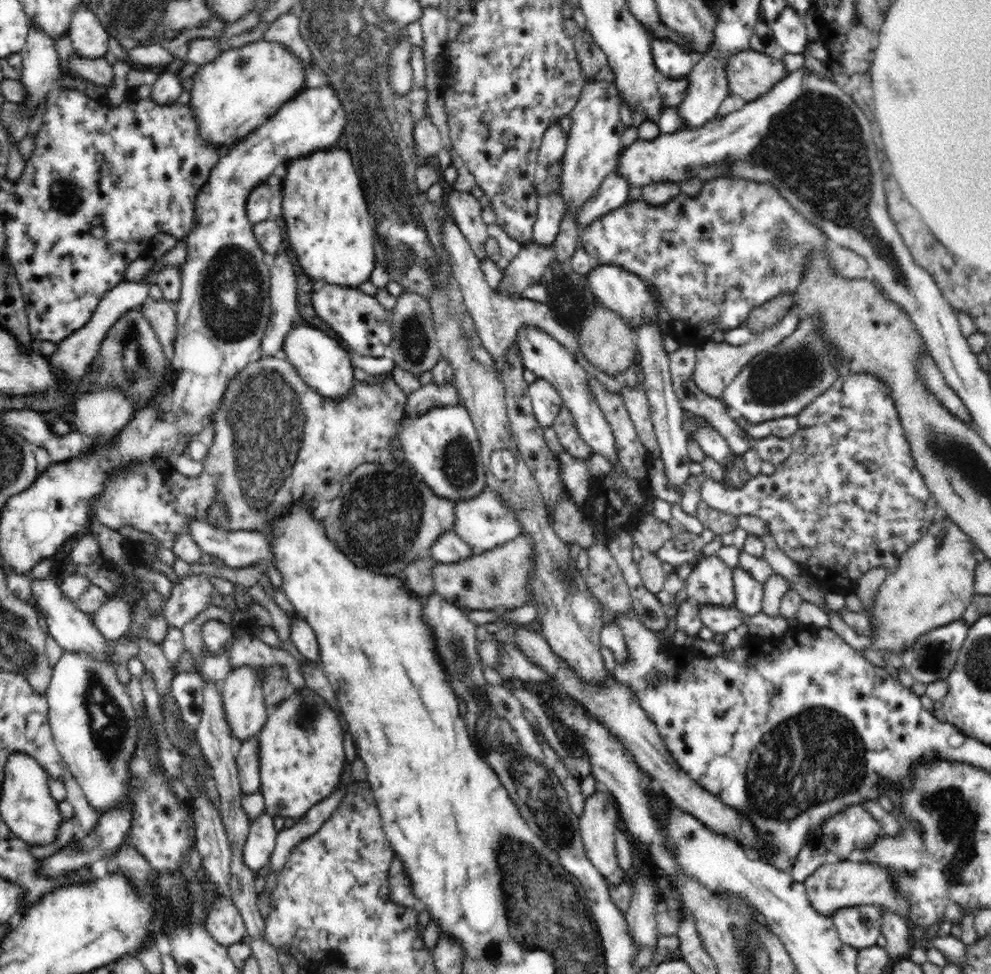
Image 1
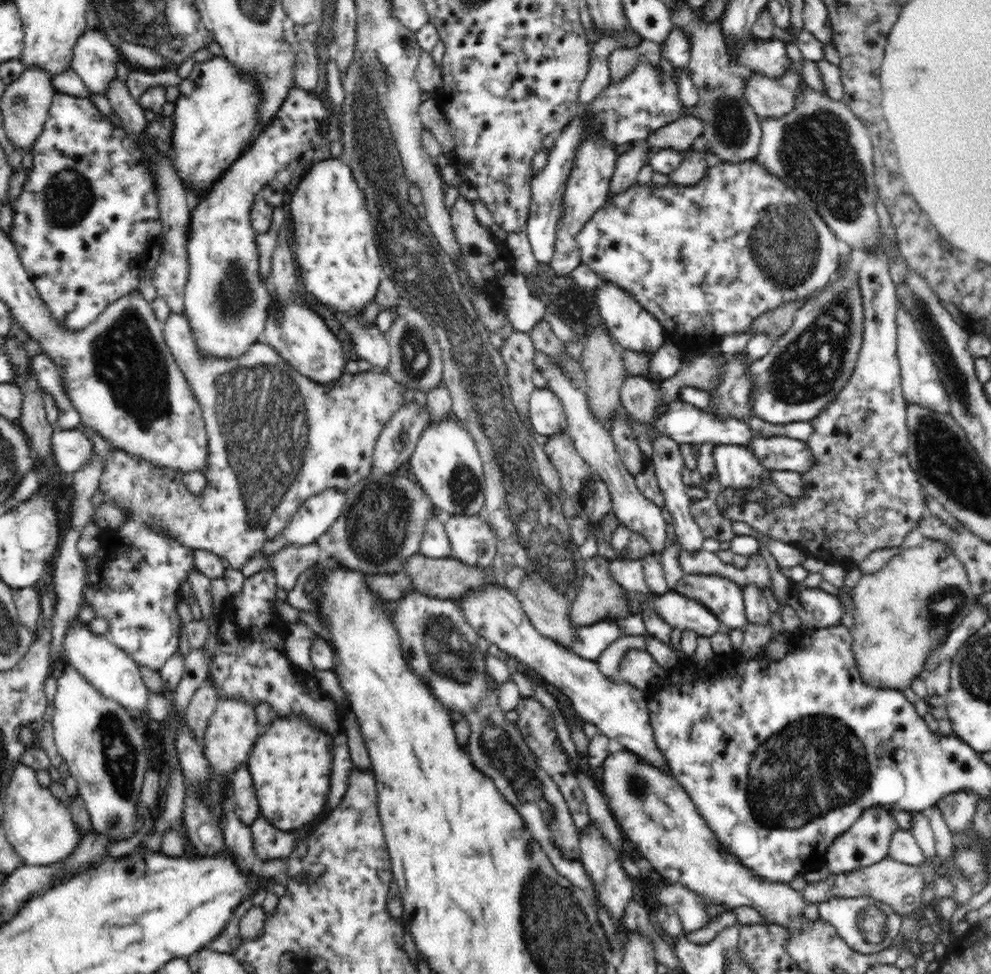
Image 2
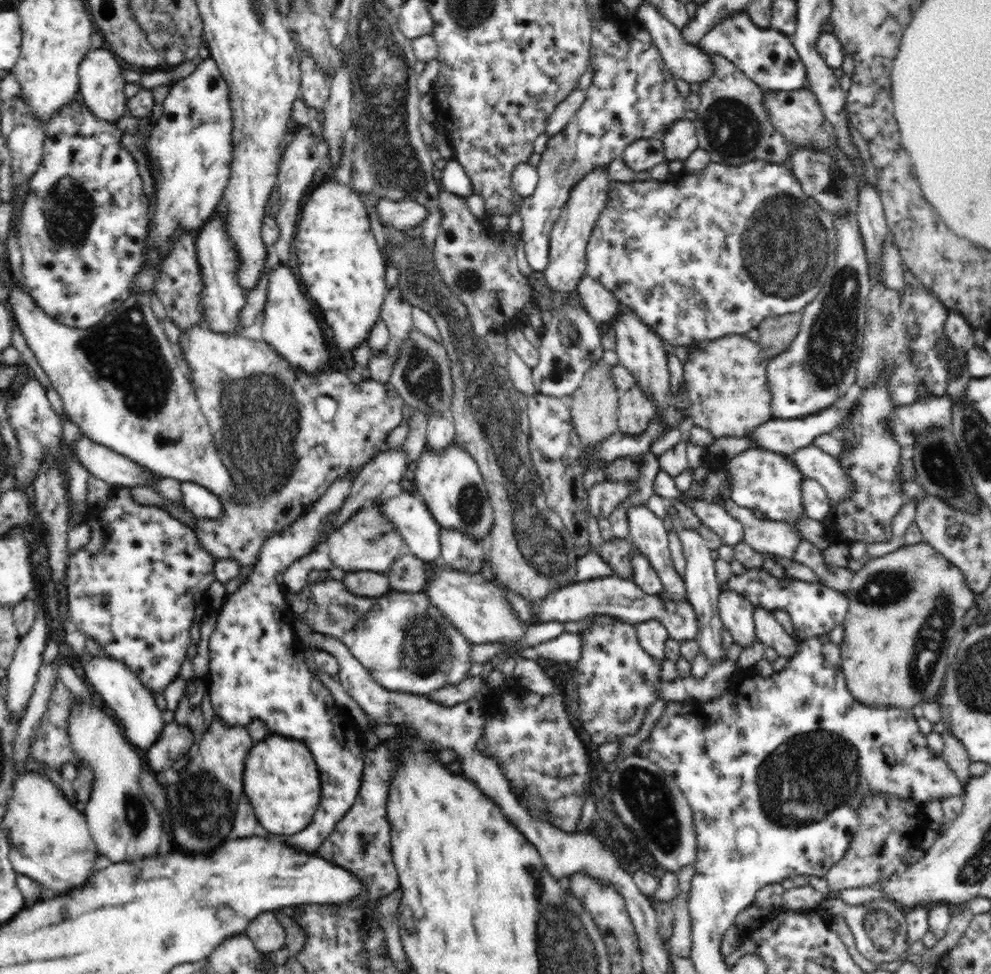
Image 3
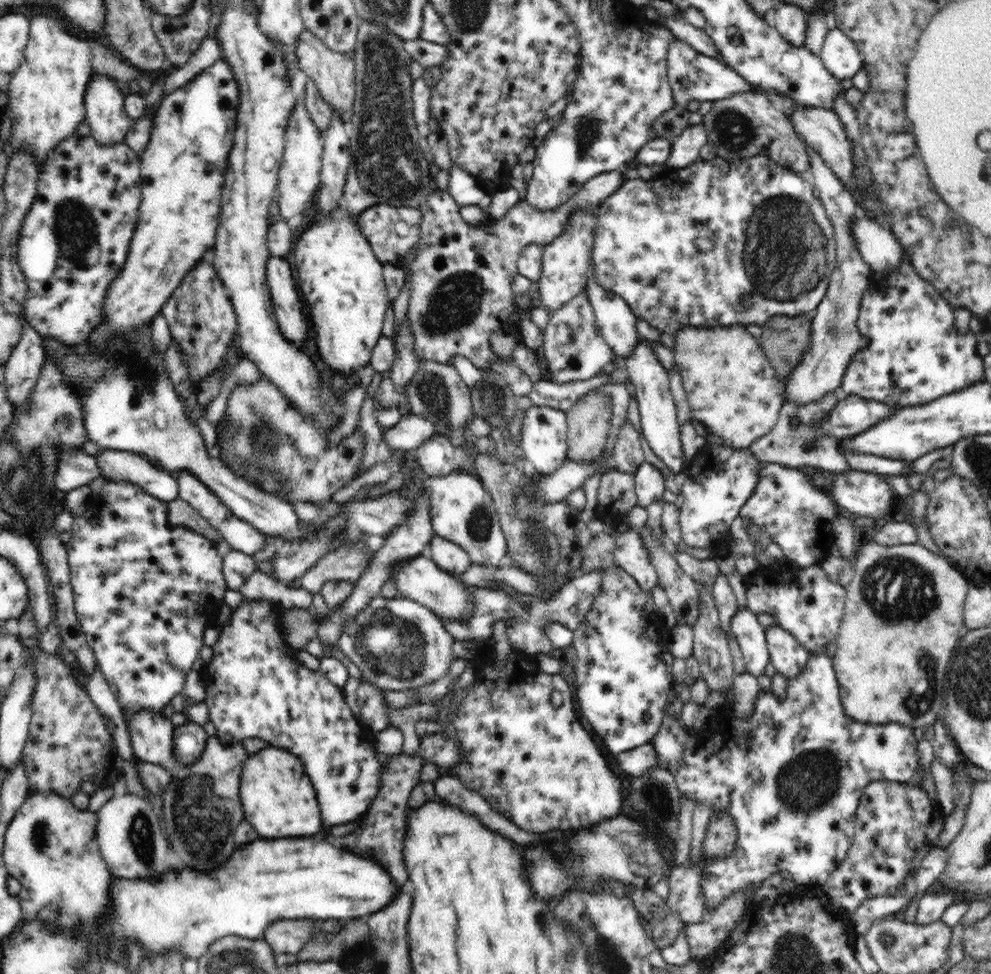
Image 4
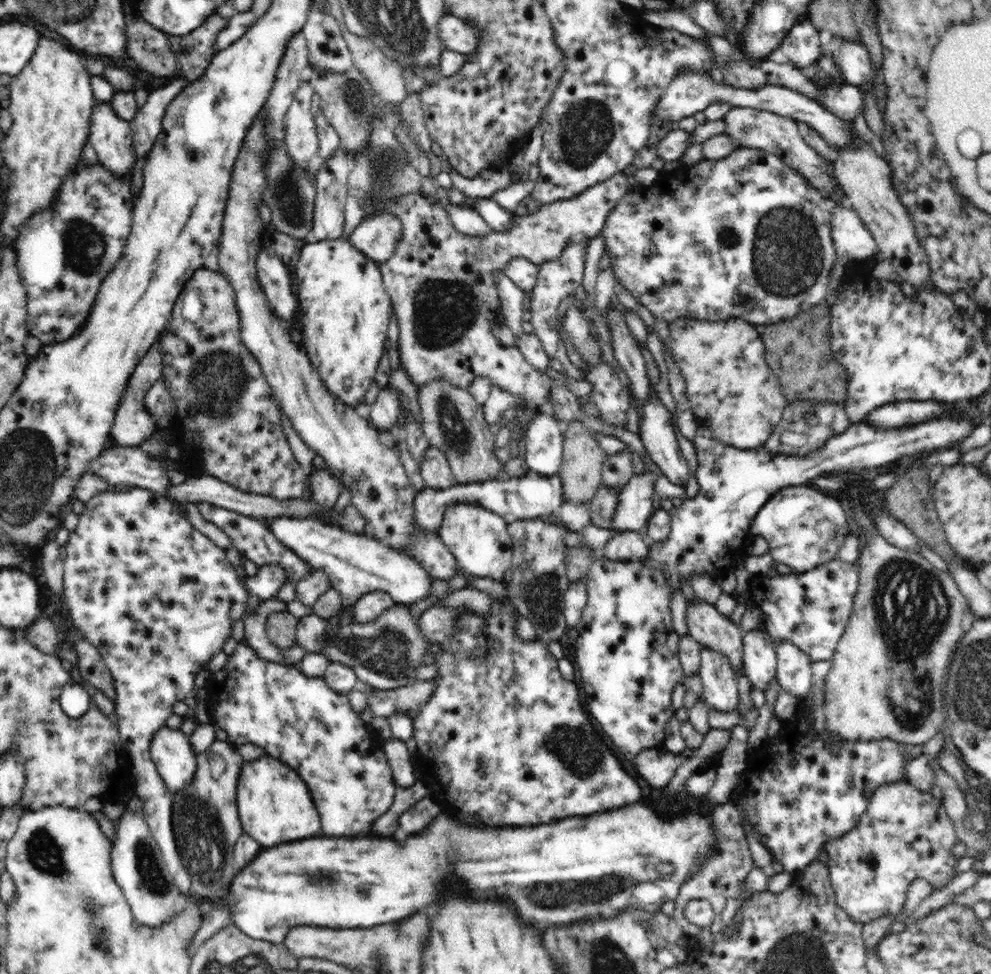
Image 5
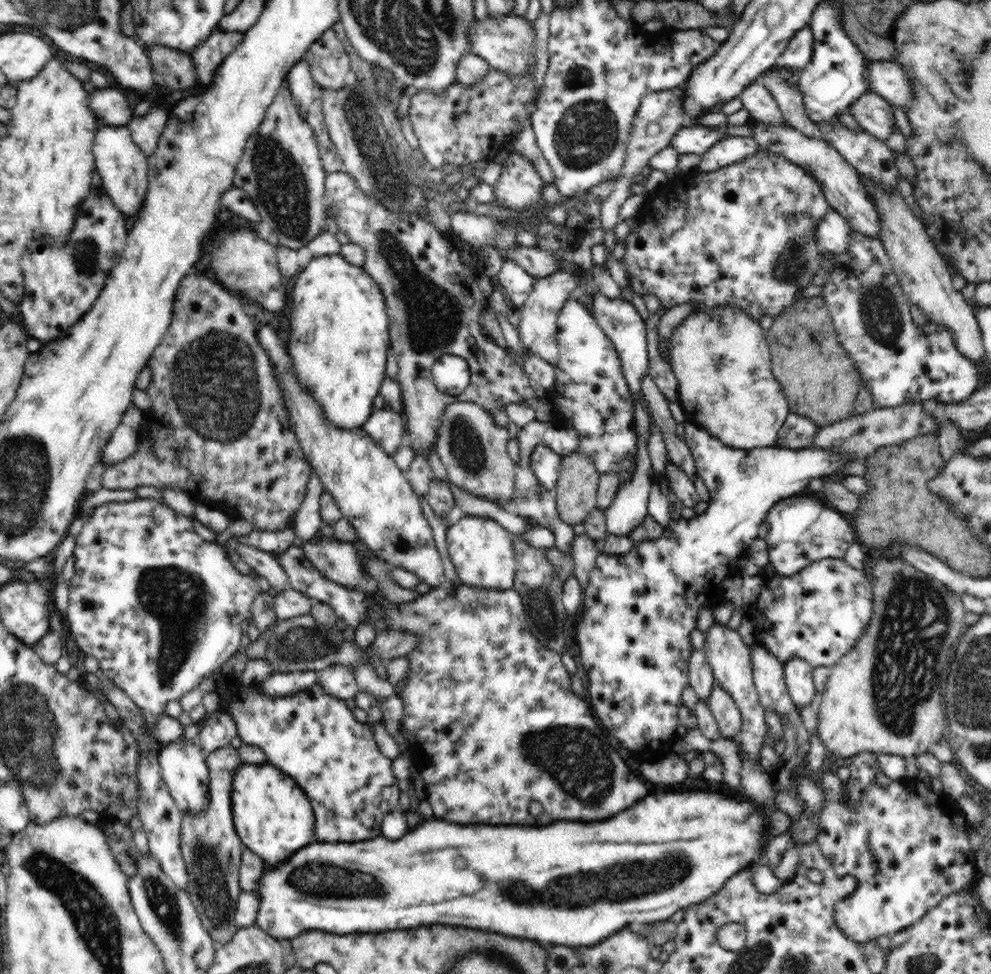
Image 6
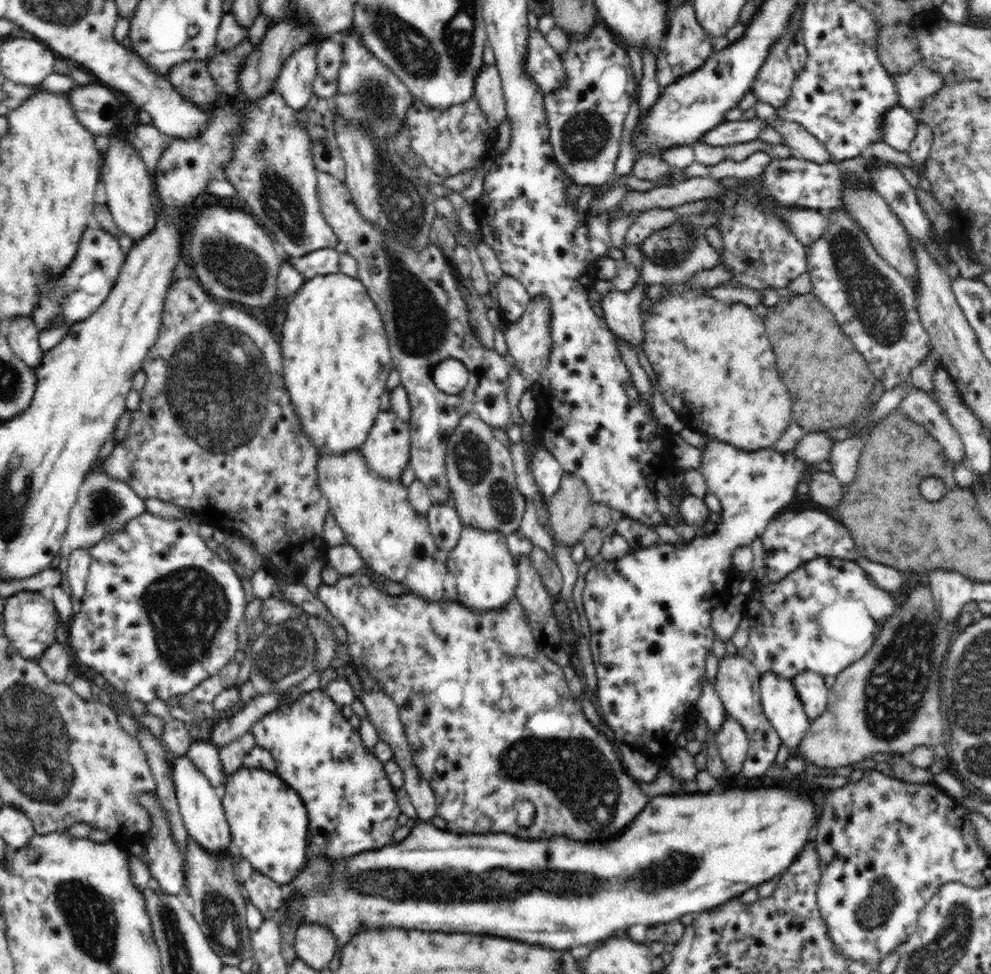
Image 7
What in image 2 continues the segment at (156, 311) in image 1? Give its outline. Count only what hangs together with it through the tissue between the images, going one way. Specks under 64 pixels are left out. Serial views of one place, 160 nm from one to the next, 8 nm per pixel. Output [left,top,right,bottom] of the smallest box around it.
[99,312,406,569]

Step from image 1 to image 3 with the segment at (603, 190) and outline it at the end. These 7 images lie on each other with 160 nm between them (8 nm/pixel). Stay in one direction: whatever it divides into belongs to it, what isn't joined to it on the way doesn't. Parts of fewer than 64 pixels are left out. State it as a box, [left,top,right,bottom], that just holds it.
[622,137,666,177]

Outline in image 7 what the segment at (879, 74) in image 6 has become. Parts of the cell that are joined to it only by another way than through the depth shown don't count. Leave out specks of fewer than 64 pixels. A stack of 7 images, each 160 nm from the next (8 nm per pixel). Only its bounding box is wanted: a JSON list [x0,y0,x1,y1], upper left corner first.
[890,64,944,114]

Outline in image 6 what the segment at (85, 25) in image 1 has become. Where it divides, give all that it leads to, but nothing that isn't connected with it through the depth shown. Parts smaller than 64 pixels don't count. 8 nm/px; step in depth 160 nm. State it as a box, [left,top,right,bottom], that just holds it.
[92,124,148,218]

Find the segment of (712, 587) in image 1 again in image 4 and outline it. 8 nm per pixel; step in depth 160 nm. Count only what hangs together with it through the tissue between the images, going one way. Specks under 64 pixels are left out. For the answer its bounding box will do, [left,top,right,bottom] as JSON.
[730,608,770,677]

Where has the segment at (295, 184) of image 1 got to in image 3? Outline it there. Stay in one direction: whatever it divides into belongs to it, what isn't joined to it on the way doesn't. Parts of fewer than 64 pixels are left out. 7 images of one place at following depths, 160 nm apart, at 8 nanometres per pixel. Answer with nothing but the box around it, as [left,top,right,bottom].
[293,177,389,353]

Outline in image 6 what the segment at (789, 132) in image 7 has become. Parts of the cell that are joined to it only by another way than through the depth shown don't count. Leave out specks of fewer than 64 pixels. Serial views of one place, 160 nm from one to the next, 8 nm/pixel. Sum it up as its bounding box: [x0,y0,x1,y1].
[739,81,787,124]

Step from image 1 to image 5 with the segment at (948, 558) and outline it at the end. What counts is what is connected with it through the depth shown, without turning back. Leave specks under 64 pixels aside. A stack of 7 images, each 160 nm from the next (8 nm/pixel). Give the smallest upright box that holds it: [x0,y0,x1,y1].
[823,509,969,744]

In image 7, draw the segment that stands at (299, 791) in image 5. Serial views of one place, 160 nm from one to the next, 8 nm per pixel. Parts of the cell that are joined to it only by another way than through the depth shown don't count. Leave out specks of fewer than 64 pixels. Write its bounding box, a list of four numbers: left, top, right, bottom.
[221,767,308,887]

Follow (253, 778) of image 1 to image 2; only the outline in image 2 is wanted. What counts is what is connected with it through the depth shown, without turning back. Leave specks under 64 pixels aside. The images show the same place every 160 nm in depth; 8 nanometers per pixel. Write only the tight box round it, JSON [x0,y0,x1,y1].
[230,764,260,826]

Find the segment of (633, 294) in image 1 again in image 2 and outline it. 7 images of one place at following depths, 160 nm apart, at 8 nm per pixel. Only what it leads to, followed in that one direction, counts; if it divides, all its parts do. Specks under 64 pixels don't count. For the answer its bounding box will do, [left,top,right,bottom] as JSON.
[594,280,666,354]

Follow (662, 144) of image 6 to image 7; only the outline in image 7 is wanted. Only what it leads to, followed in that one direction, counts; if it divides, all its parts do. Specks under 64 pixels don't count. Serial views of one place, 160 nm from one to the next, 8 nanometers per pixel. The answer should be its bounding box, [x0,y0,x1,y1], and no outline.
[639,48,662,117]

